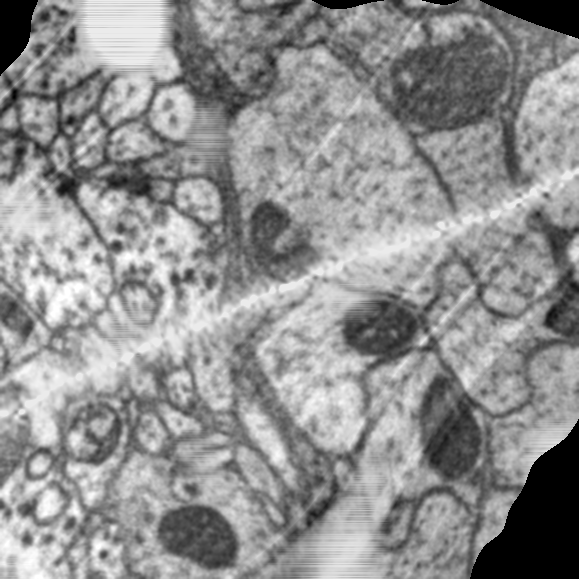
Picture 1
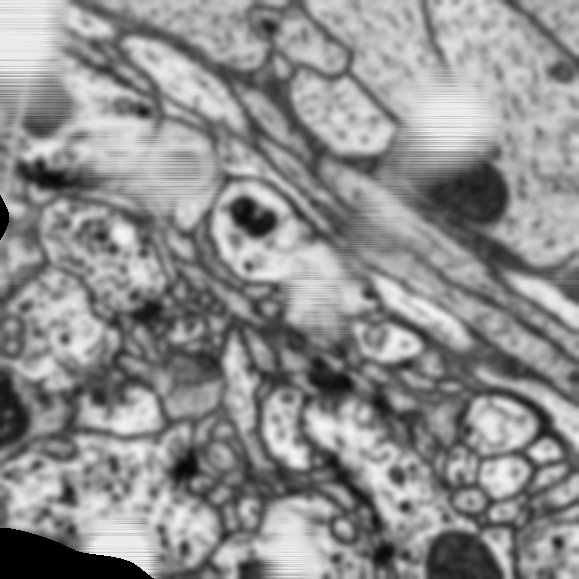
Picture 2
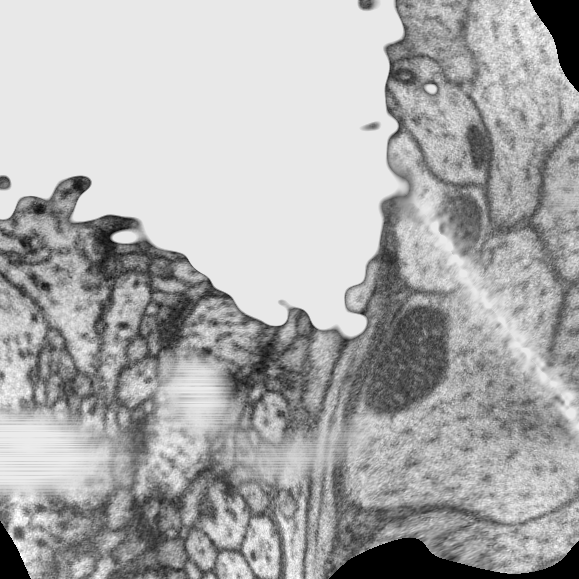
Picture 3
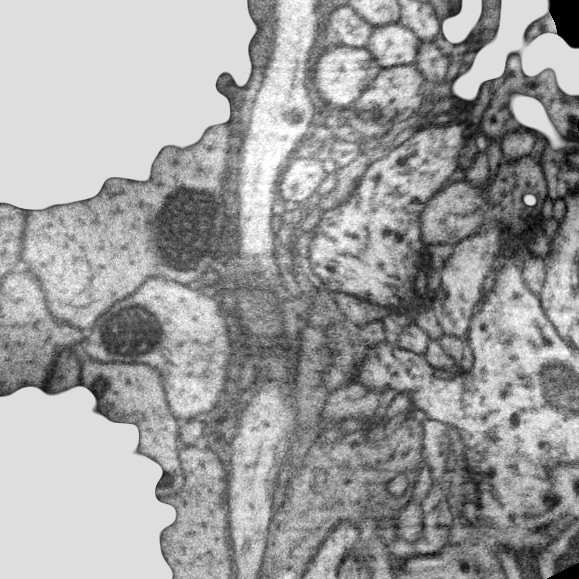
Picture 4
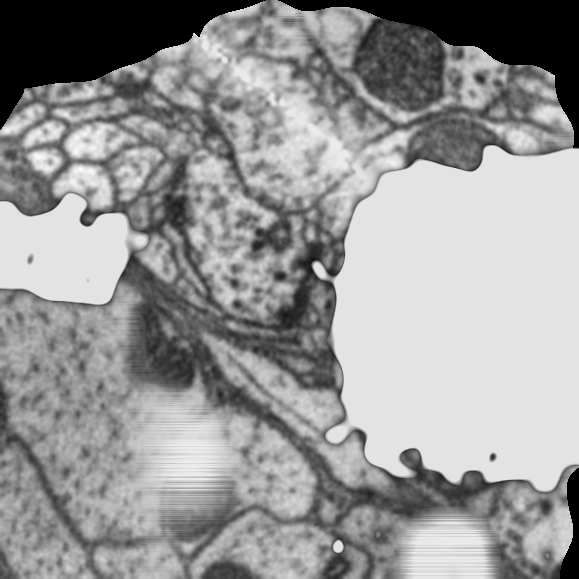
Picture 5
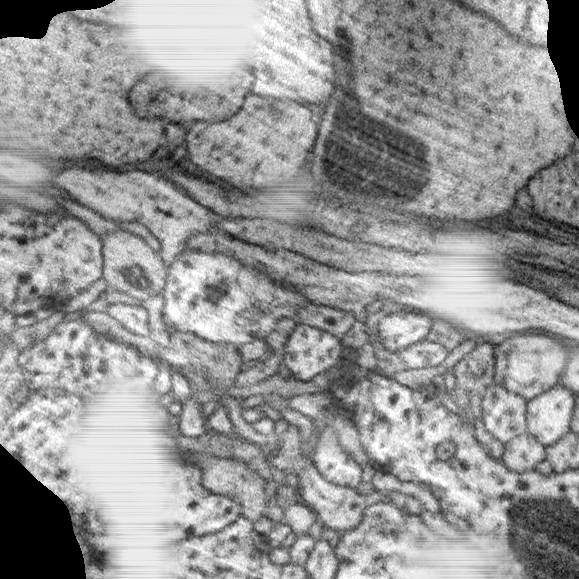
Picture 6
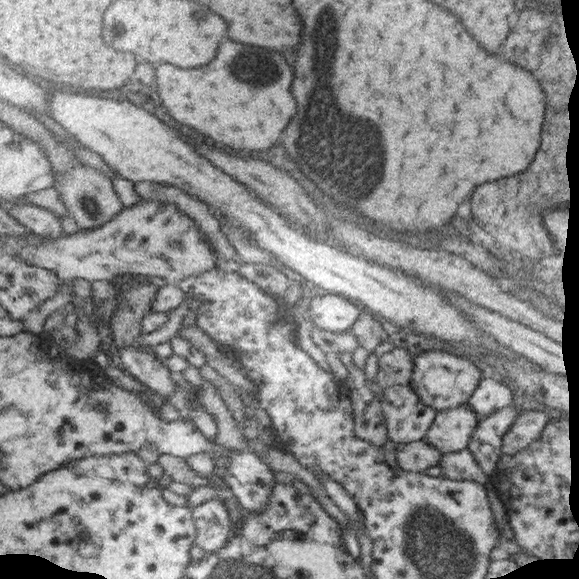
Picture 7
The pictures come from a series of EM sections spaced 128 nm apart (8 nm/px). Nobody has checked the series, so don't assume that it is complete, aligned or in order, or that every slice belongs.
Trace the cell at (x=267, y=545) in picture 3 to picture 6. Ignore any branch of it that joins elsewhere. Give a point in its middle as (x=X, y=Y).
(x=530, y=364)

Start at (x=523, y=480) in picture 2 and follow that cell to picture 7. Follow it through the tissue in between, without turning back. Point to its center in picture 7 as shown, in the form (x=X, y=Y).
(x=453, y=430)

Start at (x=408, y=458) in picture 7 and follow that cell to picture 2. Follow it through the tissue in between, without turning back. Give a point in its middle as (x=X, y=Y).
(x=469, y=500)

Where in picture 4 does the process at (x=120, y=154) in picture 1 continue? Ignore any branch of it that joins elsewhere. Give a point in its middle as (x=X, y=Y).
(x=394, y=93)

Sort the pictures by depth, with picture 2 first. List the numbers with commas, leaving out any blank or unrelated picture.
2, 6, 7, 3, 4, 5, 1

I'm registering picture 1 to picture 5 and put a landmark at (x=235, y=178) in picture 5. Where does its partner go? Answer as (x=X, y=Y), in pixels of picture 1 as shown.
(x=96, y=221)

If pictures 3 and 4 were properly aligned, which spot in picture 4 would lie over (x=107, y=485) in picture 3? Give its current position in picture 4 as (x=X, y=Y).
(x=498, y=117)

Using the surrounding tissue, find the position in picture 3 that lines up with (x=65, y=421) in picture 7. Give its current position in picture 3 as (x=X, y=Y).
(x=36, y=243)

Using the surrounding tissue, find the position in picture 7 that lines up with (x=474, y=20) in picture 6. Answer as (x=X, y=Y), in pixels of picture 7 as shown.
(x=459, y=15)

